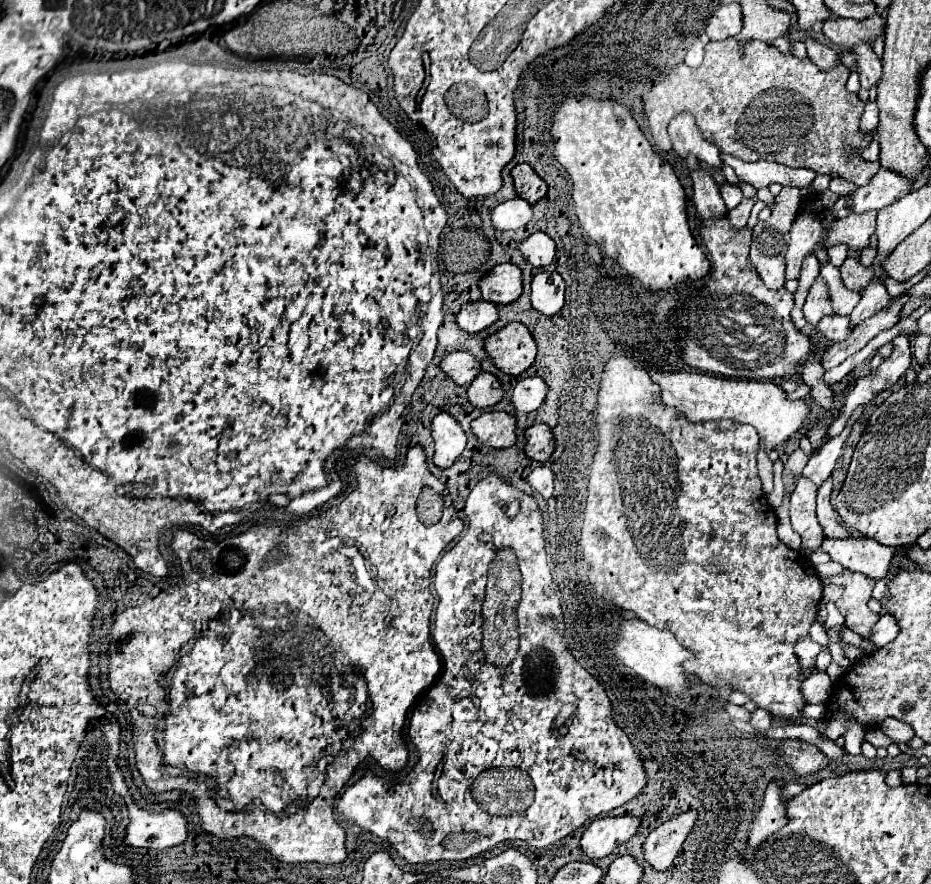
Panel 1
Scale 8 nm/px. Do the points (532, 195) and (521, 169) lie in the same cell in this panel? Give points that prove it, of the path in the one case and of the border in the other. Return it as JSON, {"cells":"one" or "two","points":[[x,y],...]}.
{"cells":"one","points":[[533,190]]}

